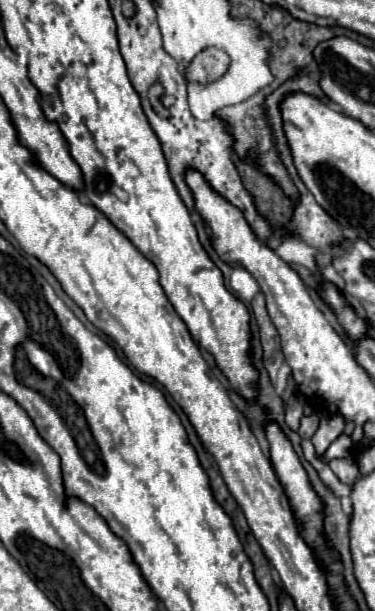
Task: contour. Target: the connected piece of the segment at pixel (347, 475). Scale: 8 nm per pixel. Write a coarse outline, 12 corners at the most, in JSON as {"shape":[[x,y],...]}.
{"shape":[[353,458],[331,460],[329,466],[341,482],[357,480]]}

